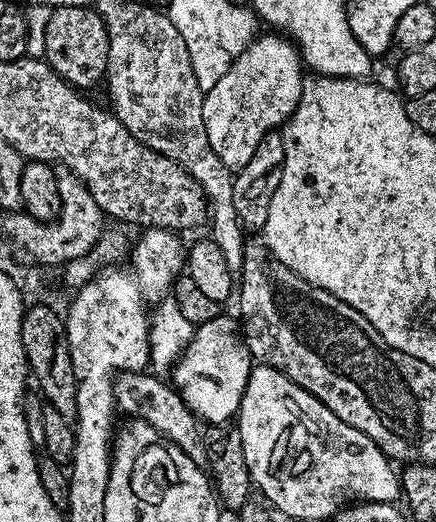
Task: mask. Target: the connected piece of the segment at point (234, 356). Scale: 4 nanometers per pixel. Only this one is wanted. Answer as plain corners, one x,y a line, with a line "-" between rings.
221,314
218,318
210,318
210,322
199,325
195,329
192,341
184,348
172,365
171,383
174,385
184,405
188,407
193,417
205,420
208,424
224,424
228,419
235,417
240,411
240,403
248,385
248,379
254,367
250,350
244,341
241,325
235,315

